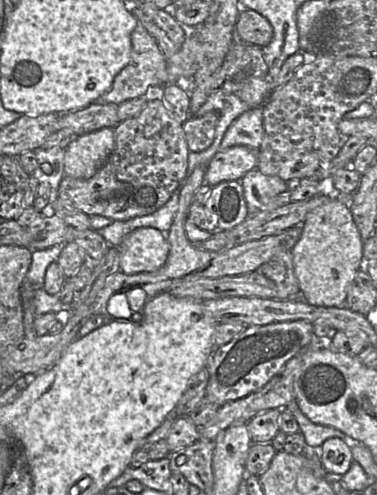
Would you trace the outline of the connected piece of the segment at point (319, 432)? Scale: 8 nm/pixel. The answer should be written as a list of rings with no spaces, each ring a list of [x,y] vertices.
[[[295,401],[289,403],[284,409],[288,409],[295,417],[299,432],[304,436],[309,449],[319,451],[323,442],[332,437],[348,440],[348,437],[338,429],[313,423],[301,412]]]

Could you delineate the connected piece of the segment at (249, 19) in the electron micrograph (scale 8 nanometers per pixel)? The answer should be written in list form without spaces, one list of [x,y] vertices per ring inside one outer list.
[[[247,9],[239,13],[234,28],[234,43],[252,43],[260,47],[268,45],[273,38],[273,27],[258,12]]]

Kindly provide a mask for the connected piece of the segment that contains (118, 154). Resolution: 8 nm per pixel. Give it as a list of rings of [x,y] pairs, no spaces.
[[[151,93],[151,100],[137,116],[115,127],[115,148],[105,164],[89,179],[64,176],[58,188],[57,199],[87,215],[101,215],[114,220],[128,220],[154,213],[170,199],[186,177],[190,150],[183,124],[165,100]]]

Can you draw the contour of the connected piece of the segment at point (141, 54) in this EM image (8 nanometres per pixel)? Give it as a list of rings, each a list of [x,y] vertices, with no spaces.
[[[138,21],[131,34],[131,58],[129,63],[117,74],[109,91],[103,94],[95,103],[117,104],[144,95],[150,87],[163,88],[167,83],[167,59],[164,57],[155,38],[149,34]]]

